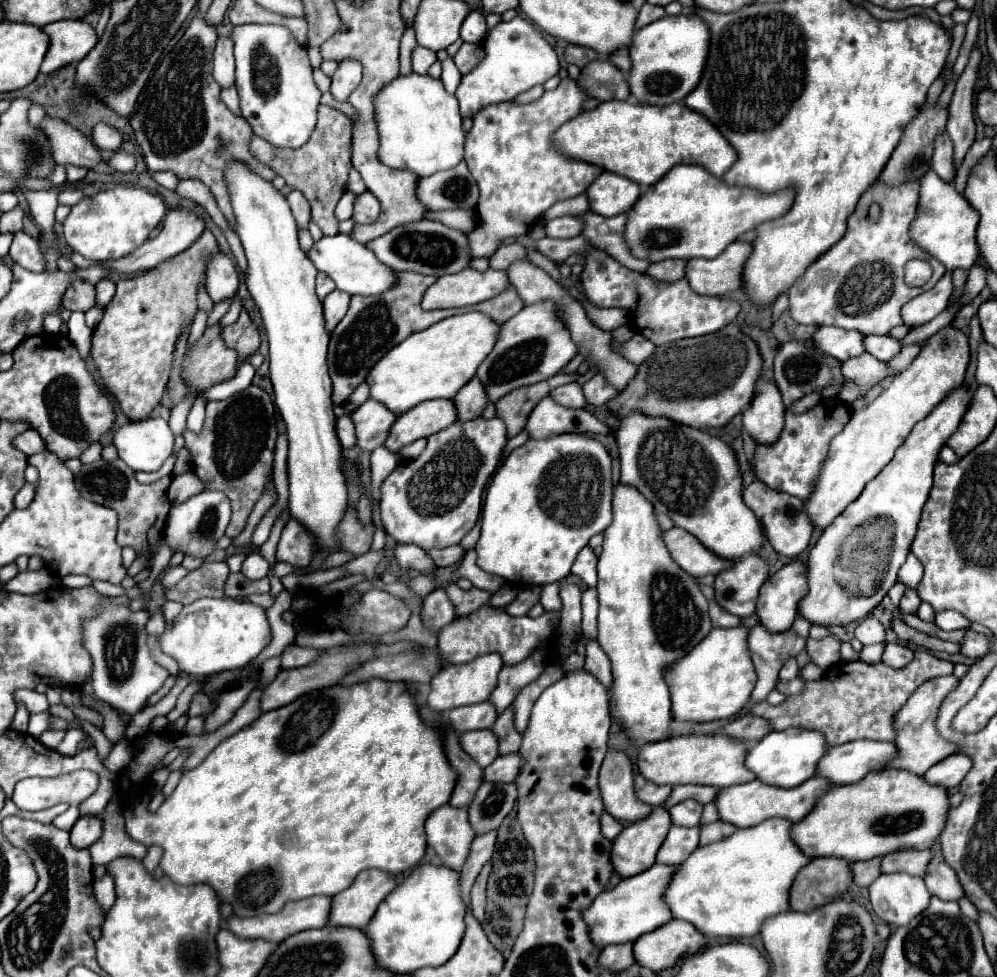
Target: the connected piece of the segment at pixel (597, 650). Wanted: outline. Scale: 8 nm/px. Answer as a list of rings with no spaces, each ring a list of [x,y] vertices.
[[[588,641],[586,643],[586,665],[584,669],[594,675],[606,689],[612,685],[612,671],[610,671],[610,659],[598,645],[598,641]]]

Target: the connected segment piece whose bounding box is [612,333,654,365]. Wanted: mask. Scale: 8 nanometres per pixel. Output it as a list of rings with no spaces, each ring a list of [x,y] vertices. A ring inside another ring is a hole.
[[[636,333],[626,343],[620,343],[620,345],[612,343],[612,347],[614,347],[616,353],[620,353],[626,361],[630,361],[634,365],[640,365],[642,361],[646,361],[652,355],[652,351],[654,351],[654,343],[648,341],[646,337],[642,337],[640,333]]]

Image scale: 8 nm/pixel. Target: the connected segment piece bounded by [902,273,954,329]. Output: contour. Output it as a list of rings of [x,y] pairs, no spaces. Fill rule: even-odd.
[[[944,275],[936,285],[934,289],[914,297],[912,301],[908,301],[904,307],[902,307],[902,323],[910,329],[914,327],[920,327],[928,321],[932,321],[938,313],[942,313],[948,305],[948,299],[950,299],[950,293],[952,293],[954,285],[952,285],[952,275]]]

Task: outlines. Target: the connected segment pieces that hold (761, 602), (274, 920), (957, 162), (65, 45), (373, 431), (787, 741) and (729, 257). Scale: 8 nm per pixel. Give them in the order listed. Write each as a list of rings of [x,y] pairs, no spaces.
[[[794,559],[772,575],[760,589],[756,613],[772,631],[788,631],[798,617],[798,601],[806,595],[806,561]]]
[[[306,897],[302,901],[288,901],[278,913],[274,915],[260,915],[260,917],[250,917],[250,919],[240,919],[240,917],[230,917],[228,919],[228,929],[236,933],[238,937],[244,939],[268,939],[268,941],[284,941],[286,937],[292,937],[298,931],[306,929],[318,929],[328,925],[326,917],[330,917],[330,901],[332,897]]]
[[[978,47],[972,49],[970,61],[956,81],[956,91],[952,103],[948,107],[948,125],[946,131],[954,143],[954,167],[960,169],[966,151],[976,139],[976,125],[974,125],[974,83],[978,79],[978,63],[980,51]]]
[[[82,19],[56,21],[40,27],[50,37],[50,47],[42,61],[40,73],[52,73],[68,63],[82,61],[96,45],[96,31]]]
[[[368,399],[362,407],[352,413],[352,421],[356,425],[358,435],[358,447],[364,451],[374,451],[376,447],[384,445],[396,417],[398,415],[392,413],[380,401]]]
[[[784,729],[772,731],[762,741],[758,741],[746,757],[746,767],[756,773],[756,777],[768,785],[776,787],[796,787],[806,779],[814,777],[814,769],[818,767],[818,757],[826,753],[826,741],[822,733],[808,729]]]
[[[734,241],[714,259],[690,259],[686,279],[698,295],[726,295],[742,285],[742,267],[750,255],[750,243]]]

